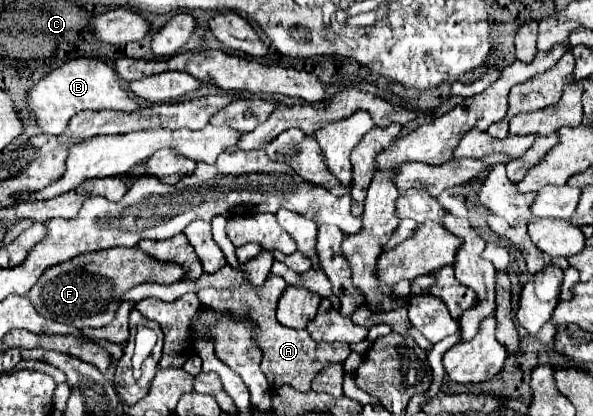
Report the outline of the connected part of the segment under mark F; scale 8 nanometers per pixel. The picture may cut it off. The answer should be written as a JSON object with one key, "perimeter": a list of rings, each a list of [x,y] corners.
{"perimeter":[[[121,246],[121,248],[87,252],[63,264],[47,268],[41,280],[35,284],[35,288],[29,290],[29,300],[33,300],[37,312],[41,312],[41,316],[45,318],[67,322],[77,328],[103,328],[115,318],[121,306],[121,296],[129,288],[145,282],[173,284],[183,278],[185,270],[179,264],[159,262],[157,258],[145,254],[139,246],[133,248]]]}

